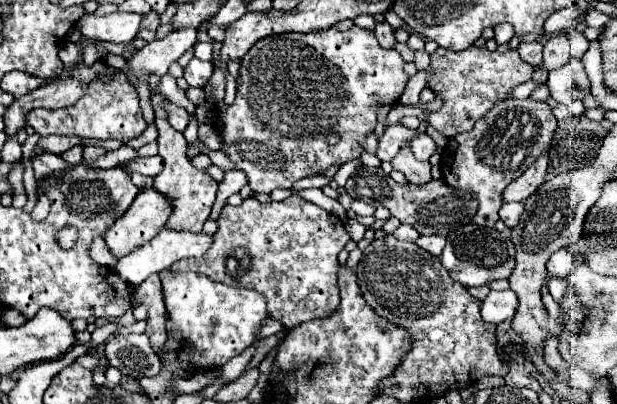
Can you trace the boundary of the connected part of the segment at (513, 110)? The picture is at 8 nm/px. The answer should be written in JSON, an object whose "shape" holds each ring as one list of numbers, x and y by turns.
{"shape":[[510,99,496,103,484,119,480,119,468,133,458,133,442,151,442,181,454,189,468,189,476,193,478,211,474,223,494,227,498,209,502,207,502,191,518,179,528,165,550,147,556,129,556,117,548,103,532,99]]}

